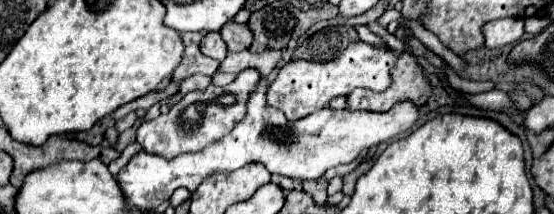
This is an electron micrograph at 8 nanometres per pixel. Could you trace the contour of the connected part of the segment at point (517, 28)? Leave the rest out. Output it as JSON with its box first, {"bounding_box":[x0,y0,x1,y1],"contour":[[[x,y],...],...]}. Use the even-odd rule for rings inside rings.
{"bounding_box":[483,18,525,48],"contour":[[[517,18],[493,20],[493,22],[487,22],[483,28],[485,28],[483,30],[485,46],[489,46],[489,48],[503,48],[505,44],[515,42],[525,34],[523,22]]]}

